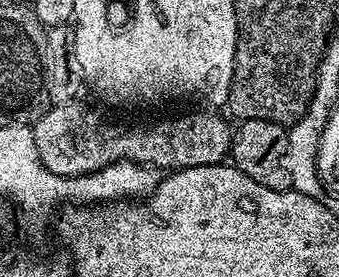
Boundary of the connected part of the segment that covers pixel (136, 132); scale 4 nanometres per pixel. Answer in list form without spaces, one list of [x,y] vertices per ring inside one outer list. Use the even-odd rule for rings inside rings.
[[[69,103],[67,105],[52,105],[52,117],[46,116],[46,121],[38,118],[32,125],[32,134],[34,135],[34,143],[38,143],[38,155],[42,159],[44,166],[50,171],[54,171],[54,175],[62,175],[63,177],[77,177],[78,175],[86,175],[87,173],[97,173],[99,169],[105,169],[107,165],[112,165],[116,161],[135,161],[137,165],[151,167],[157,171],[175,171],[178,169],[189,169],[195,165],[219,165],[229,156],[232,147],[233,130],[228,129],[228,125],[219,117],[216,111],[200,111],[204,113],[184,113],[181,117],[168,117],[165,121],[152,121],[149,125],[132,125],[129,129],[123,129],[120,125],[104,125],[104,121],[92,109],[87,109],[81,103]]]

